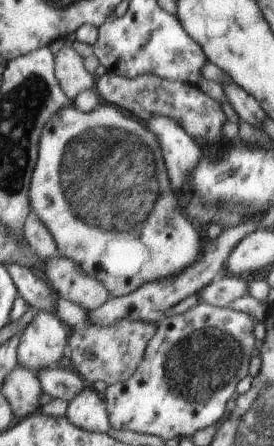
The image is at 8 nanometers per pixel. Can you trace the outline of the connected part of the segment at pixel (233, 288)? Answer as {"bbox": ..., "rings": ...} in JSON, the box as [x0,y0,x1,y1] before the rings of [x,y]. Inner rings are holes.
{"bbox":[197,273,249,307],"rings":[[[222,273],[218,278],[209,282],[209,286],[199,290],[197,297],[199,303],[210,304],[216,307],[229,307],[233,300],[249,295],[249,288],[247,283],[237,275]]]}

